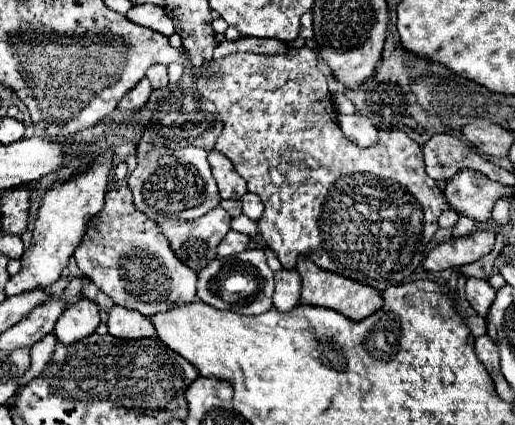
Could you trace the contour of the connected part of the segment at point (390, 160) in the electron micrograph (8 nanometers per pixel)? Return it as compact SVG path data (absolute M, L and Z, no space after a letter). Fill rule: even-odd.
M301 47L301 49L289 49L283 55L257 55L257 53L233 53L227 55L223 59L215 59L209 63L209 69L197 79L197 89L203 97L207 97L209 101L215 103L221 119L225 121L225 129L221 133L221 137L217 139L215 149L221 151L237 169L237 173L247 181L247 187L251 193L259 195L263 205L265 205L265 213L259 219L259 231L263 241L267 243L267 247L277 255L277 259L281 261L281 265L285 269L295 269L295 261L299 255L307 255L319 269L323 271L331 271L337 275L343 275L347 279L359 281L363 285L369 285L377 291L385 291L389 285L399 285L405 279L409 279L415 269L423 263L425 253L427 253L427 245L433 239L435 231L439 229L437 219L443 211L449 209L443 191L435 185L435 181L431 177L427 177L425 173L425 165L423 165L423 153L421 147L407 137L407 133L397 131L397 129L381 129L379 131L379 143L373 147L357 147L353 145L339 129L337 125L337 113L327 89L327 79L325 75L319 71L317 67L317 57L315 51L309 47Z

